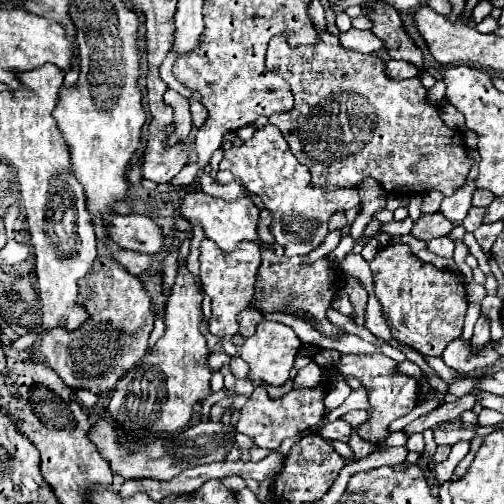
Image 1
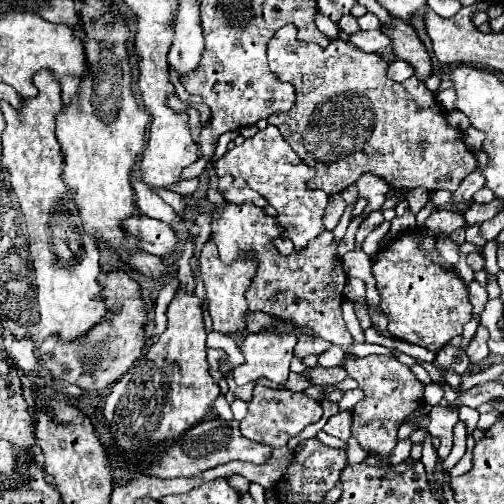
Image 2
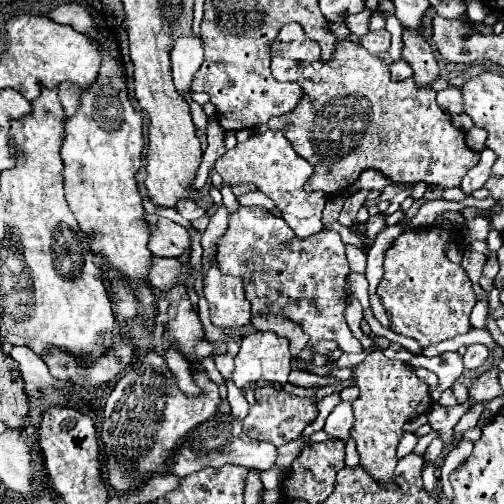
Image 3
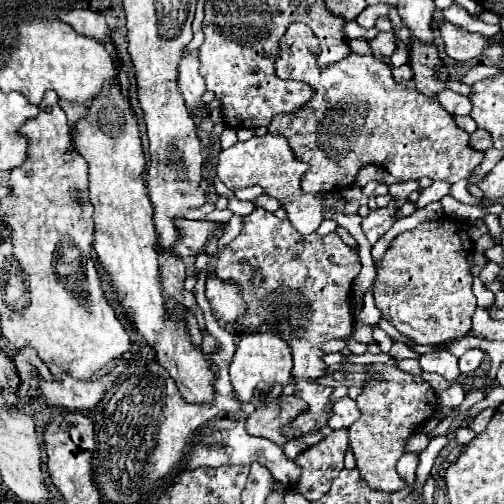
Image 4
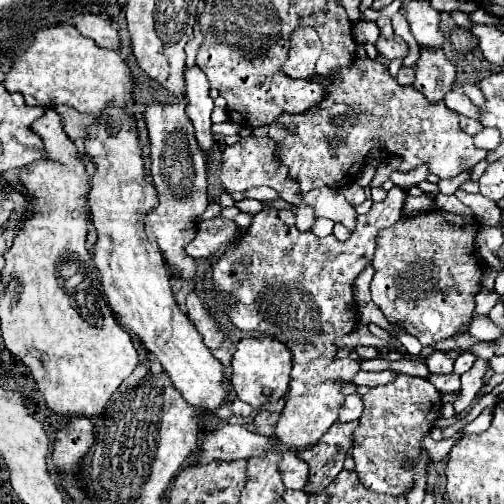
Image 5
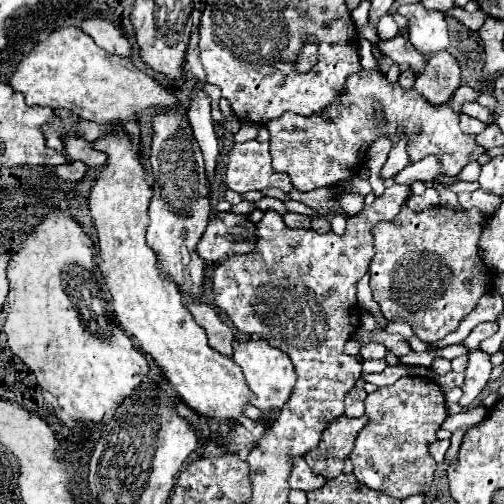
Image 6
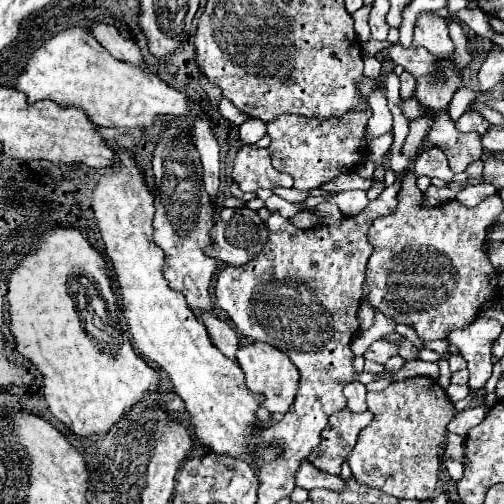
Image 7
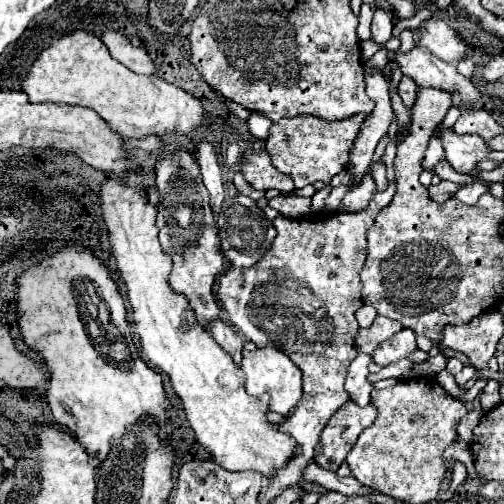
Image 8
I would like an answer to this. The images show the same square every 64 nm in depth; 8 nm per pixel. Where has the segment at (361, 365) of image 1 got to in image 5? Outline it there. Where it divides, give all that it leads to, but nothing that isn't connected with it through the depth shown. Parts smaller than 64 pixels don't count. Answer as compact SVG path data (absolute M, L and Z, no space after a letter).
M398 374L394 382L370 388L370 392L362 396L362 402L364 412L352 434L356 474L360 476L360 482L374 492L390 496L408 494L414 484L414 470L404 470L400 464L406 458L418 462L422 450L420 440L430 432L432 422L440 416L440 392L426 378Z

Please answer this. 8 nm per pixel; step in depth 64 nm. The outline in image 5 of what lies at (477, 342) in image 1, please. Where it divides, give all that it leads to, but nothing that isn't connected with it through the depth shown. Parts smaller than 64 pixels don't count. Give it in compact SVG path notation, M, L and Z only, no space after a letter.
M464 352L464 354L460 354L460 356L456 358L454 372L456 372L456 374L464 374L464 372L468 372L468 370L472 368L474 362L476 362L476 356L474 356L472 352Z

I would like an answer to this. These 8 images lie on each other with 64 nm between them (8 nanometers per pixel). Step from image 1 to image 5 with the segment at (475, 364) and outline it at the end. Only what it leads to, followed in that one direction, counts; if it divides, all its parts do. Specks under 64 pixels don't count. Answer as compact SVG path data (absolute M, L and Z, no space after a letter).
M444 352L428 354L424 364L428 366L430 372L436 372L436 374L454 374L454 360L448 358Z

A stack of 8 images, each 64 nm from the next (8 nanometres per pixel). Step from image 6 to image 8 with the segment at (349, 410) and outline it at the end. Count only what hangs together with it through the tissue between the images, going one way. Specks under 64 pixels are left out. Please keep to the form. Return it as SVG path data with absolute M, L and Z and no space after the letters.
M358 354L350 368L348 368L348 376L346 376L346 392L350 394L350 400L356 402L358 406L368 406L370 402L370 392L372 392L372 384L366 380L368 374L368 364L372 362L370 354Z

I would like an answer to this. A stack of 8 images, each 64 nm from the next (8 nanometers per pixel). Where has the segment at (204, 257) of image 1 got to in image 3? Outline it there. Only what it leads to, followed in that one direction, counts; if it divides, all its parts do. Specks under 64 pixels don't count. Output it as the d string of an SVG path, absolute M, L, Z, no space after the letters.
M216 256L210 270L204 274L204 296L210 304L210 318L214 326L236 328L250 324L250 304L244 298L244 280L220 272Z

